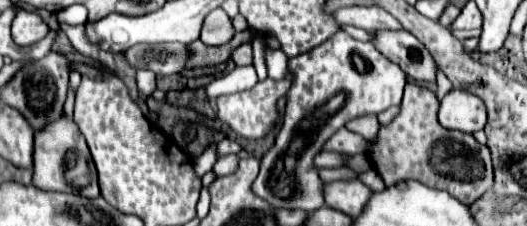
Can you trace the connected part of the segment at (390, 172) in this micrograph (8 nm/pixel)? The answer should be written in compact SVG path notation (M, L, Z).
M407 83L399 113L391 123L381 125L375 139L369 141L369 159L385 185L399 181L421 181L427 187L443 189L465 205L471 205L493 185L493 167L489 149L463 131L445 129L437 121L439 99L429 87Z

